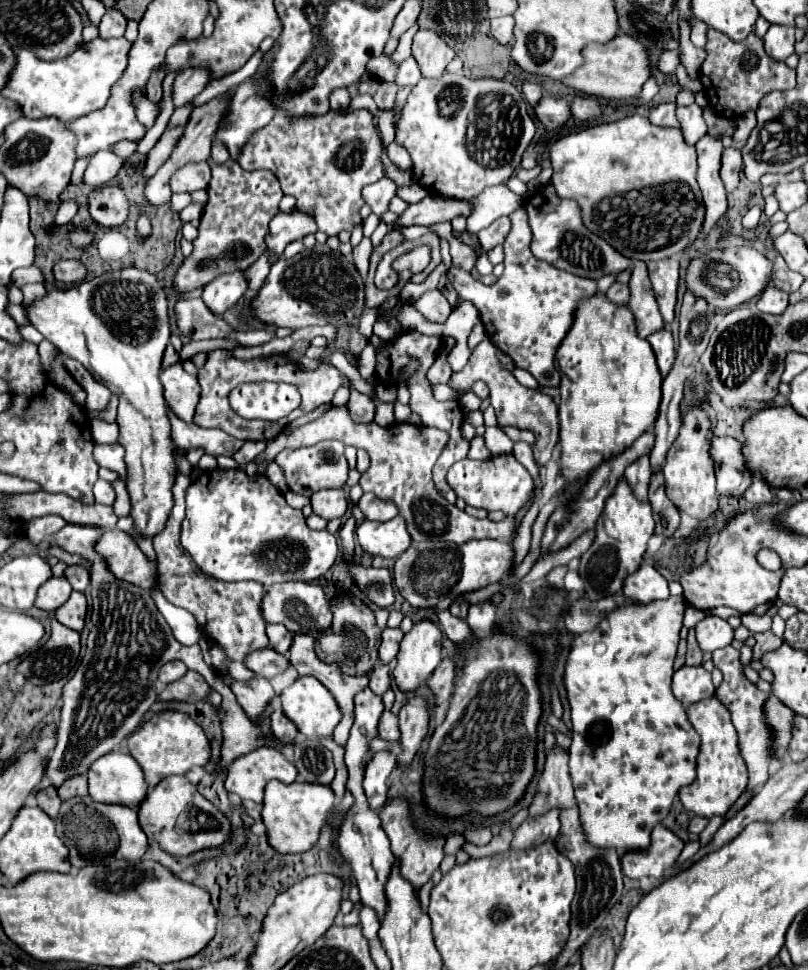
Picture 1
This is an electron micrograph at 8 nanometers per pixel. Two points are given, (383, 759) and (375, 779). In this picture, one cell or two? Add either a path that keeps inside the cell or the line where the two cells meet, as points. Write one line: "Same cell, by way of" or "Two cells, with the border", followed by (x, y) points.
Same cell, by way of (379, 779)

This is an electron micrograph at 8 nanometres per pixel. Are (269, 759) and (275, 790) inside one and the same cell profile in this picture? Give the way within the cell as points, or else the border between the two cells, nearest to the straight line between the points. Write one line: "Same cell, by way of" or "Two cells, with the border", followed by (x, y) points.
Two cells, with the border (262, 805), (264, 798), (264, 787), (271, 780), (280, 780), (285, 784), (290, 784), (291, 782), (295, 782), (295, 780), (298, 780)

